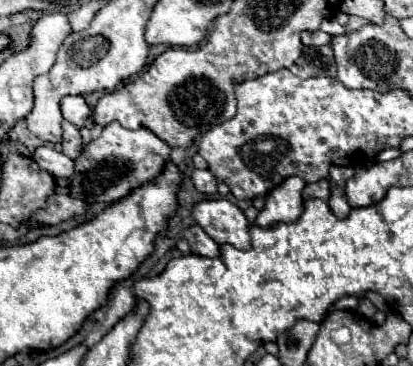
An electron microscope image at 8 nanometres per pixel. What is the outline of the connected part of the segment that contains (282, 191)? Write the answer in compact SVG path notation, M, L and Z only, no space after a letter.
M299 177L285 179L279 187L275 187L267 195L267 199L265 199L267 205L255 219L255 225L267 229L277 223L297 221L301 217L301 209L303 209L303 197L301 197L303 187L305 187L305 181Z

